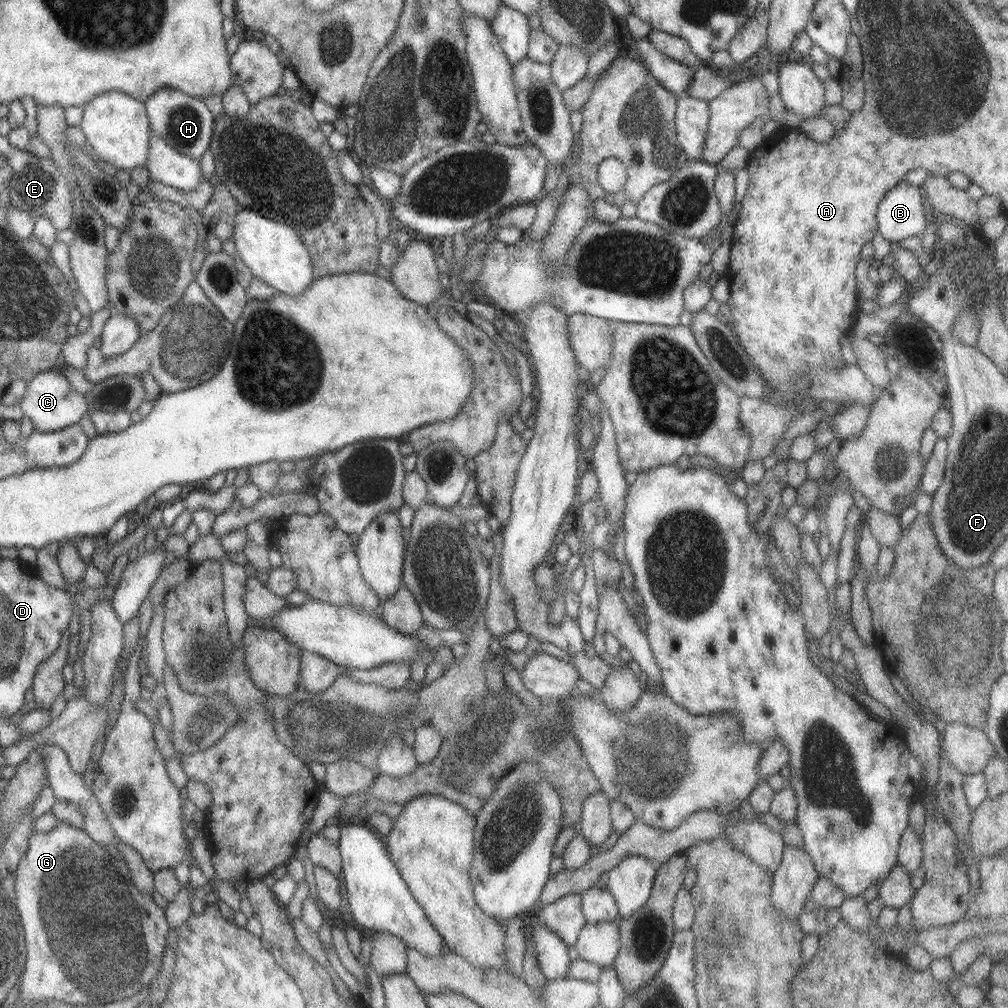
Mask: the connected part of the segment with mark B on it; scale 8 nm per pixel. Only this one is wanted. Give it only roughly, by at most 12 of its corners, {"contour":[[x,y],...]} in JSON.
{"contour":[[895,184],[876,208],[889,243],[921,236],[921,190]]}

